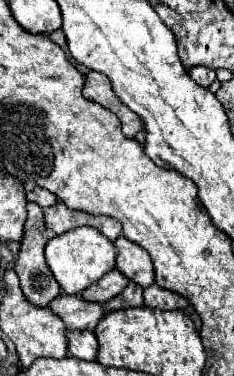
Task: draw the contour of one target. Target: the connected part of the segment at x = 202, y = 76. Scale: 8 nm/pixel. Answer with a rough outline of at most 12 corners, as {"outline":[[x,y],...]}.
{"outline":[[196,66],[188,74],[196,84],[210,88],[216,72]]}

